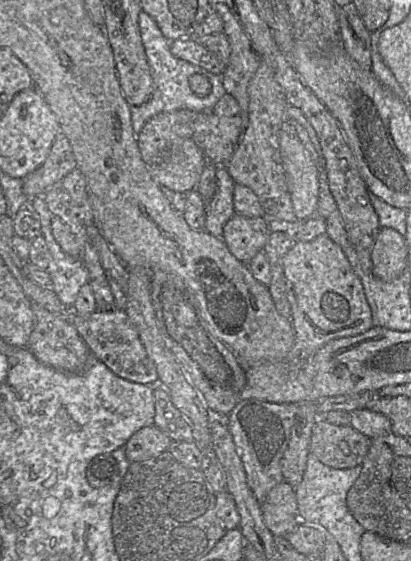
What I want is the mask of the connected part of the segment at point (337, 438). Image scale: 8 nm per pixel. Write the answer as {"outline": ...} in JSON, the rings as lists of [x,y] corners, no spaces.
{"outline":[[[318,419],[312,428],[309,454],[333,469],[353,468],[361,465],[371,440],[350,425],[333,425]]]}

